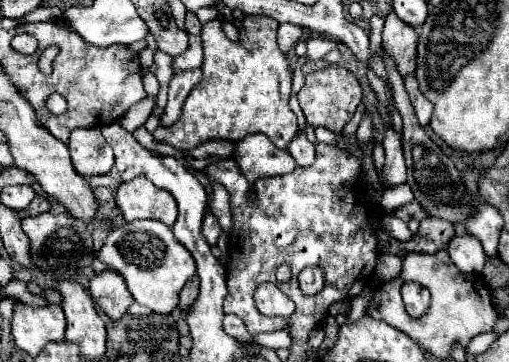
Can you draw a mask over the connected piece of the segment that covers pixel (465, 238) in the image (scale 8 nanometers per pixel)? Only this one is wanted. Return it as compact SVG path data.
M458 235L448 245L450 259L464 273L480 273L486 263L486 253L480 241L472 235Z

